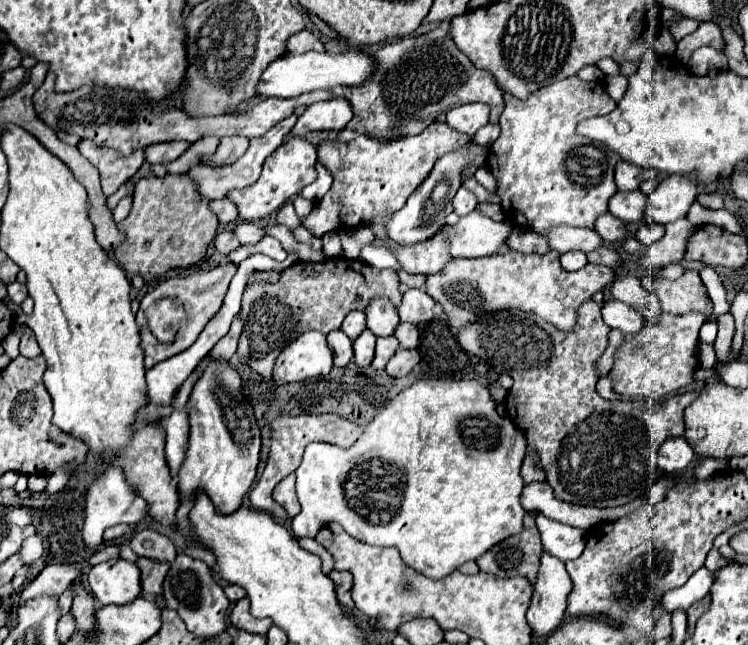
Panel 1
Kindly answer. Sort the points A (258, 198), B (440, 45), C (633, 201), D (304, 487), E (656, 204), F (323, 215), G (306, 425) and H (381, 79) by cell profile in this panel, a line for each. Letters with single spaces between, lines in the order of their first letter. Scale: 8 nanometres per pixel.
A
B H
C
D
E
F
G

